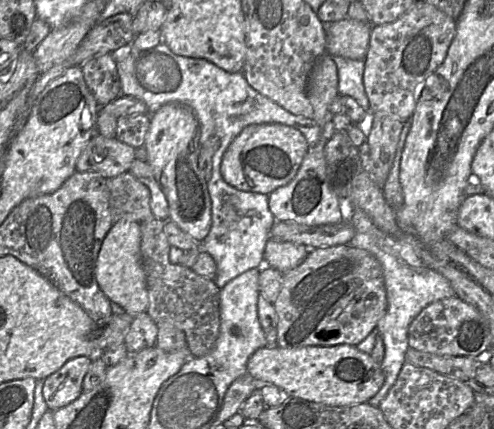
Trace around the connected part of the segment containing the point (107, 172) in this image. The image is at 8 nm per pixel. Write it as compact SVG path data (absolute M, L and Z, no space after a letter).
M96 133L76 161L79 172L97 172L106 179L128 172L135 157L135 148Z

